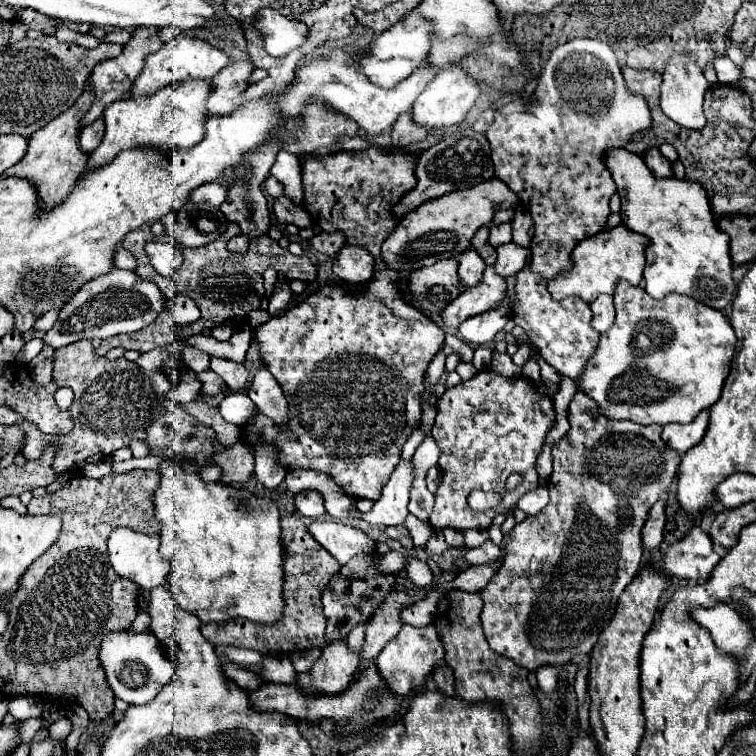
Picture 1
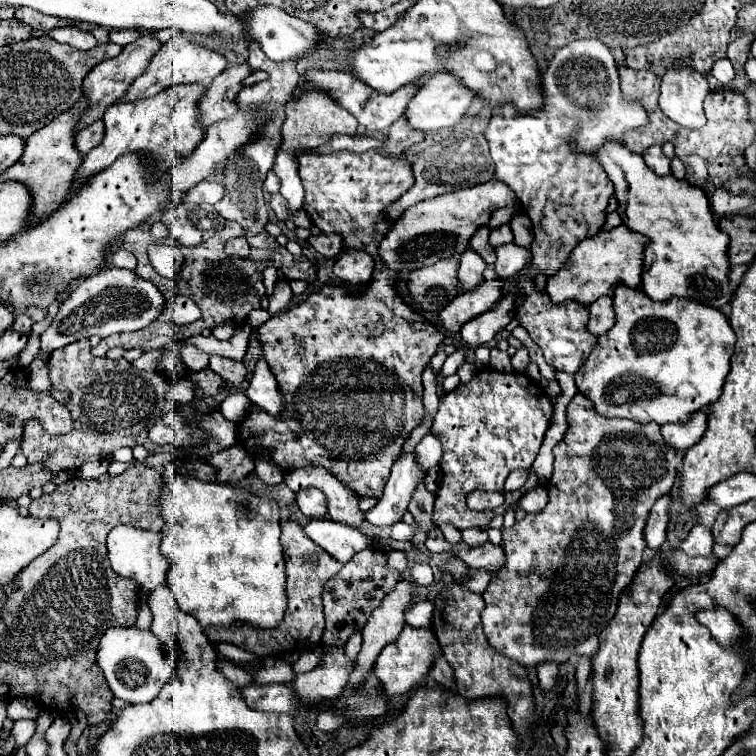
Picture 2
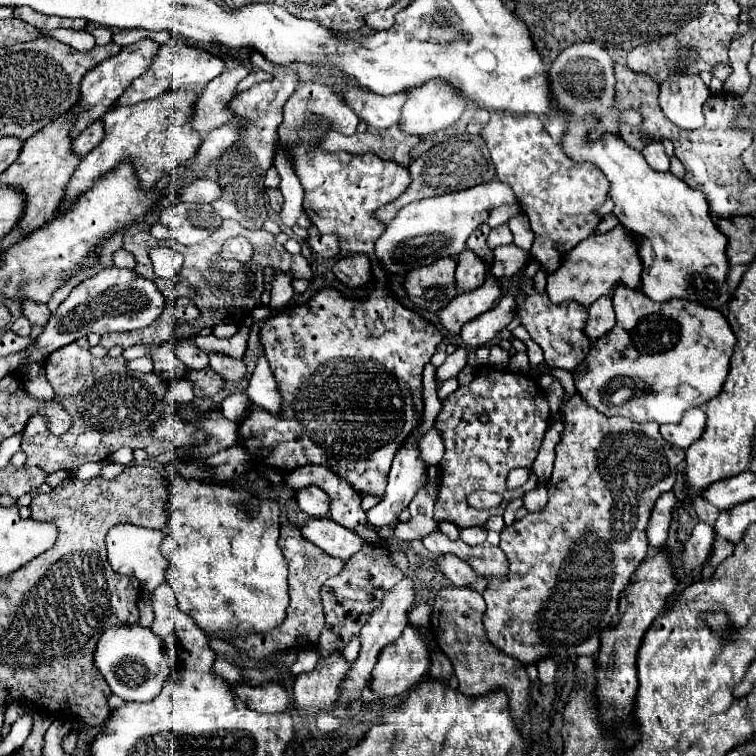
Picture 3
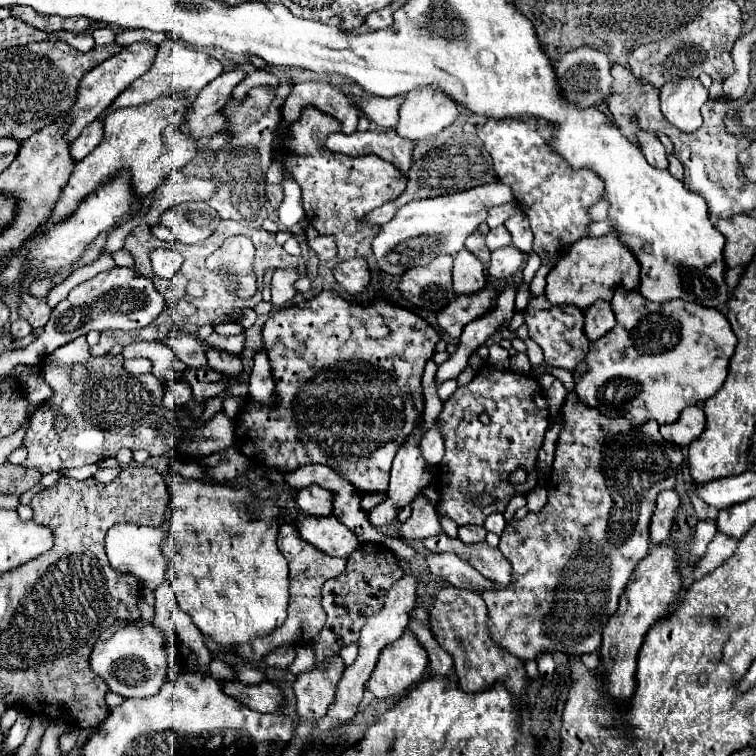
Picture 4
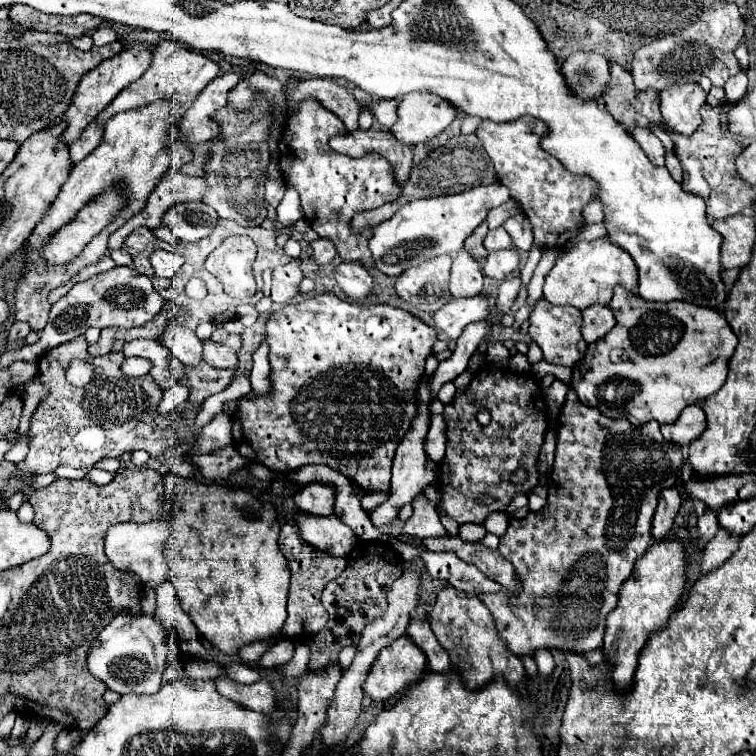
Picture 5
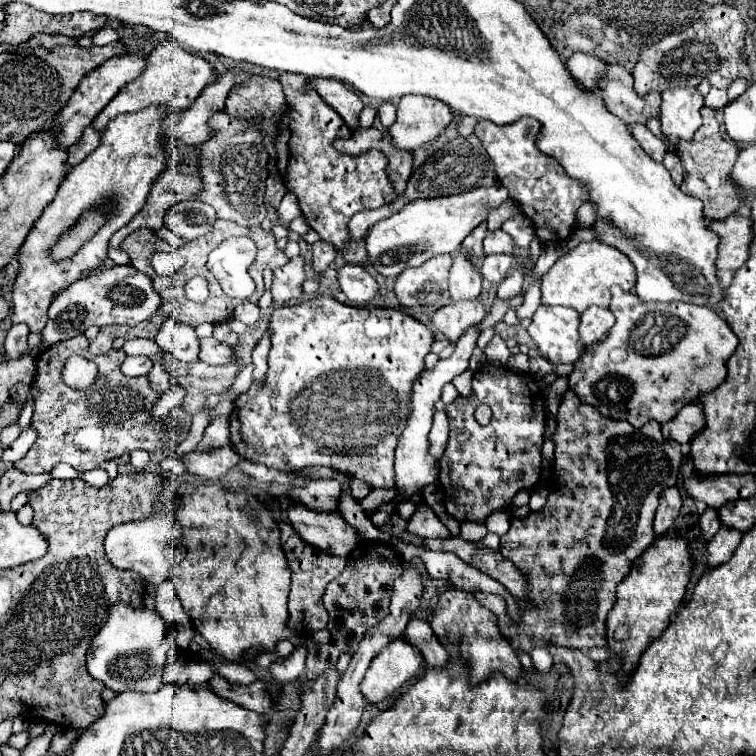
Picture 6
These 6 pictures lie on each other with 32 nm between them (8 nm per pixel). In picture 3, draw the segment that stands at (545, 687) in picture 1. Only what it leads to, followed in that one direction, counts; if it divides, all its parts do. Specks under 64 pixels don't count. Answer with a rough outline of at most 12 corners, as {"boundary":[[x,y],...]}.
{"boundary":[[550,658],[538,660],[538,676],[552,684],[556,664]]}

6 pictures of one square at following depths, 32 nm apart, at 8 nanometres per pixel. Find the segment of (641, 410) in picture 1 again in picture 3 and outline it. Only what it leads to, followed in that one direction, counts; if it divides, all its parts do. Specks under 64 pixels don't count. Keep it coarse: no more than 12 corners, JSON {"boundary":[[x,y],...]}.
{"boundary":[[614,290],[574,370],[604,416],[676,424],[720,394],[722,312]]}

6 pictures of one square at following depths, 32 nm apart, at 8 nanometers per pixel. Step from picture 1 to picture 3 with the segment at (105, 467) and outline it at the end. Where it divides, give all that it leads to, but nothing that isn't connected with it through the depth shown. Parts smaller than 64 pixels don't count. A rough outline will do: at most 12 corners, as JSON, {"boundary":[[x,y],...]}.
{"boundary":[[102,462],[84,464],[70,472],[74,478],[94,478],[104,468]]}

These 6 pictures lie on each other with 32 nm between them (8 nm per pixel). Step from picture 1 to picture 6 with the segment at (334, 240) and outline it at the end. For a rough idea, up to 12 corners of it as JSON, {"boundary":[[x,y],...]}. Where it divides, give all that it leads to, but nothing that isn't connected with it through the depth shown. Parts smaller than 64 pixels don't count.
{"boundary":[[324,240],[312,246],[318,276],[334,262],[336,248]]}

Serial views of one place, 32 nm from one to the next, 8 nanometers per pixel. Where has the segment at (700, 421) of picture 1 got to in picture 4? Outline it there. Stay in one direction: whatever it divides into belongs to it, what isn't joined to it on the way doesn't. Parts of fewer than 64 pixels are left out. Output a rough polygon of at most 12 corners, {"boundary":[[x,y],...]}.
{"boundary":[[688,406],[674,424],[664,440],[684,448],[706,428],[704,410]]}

